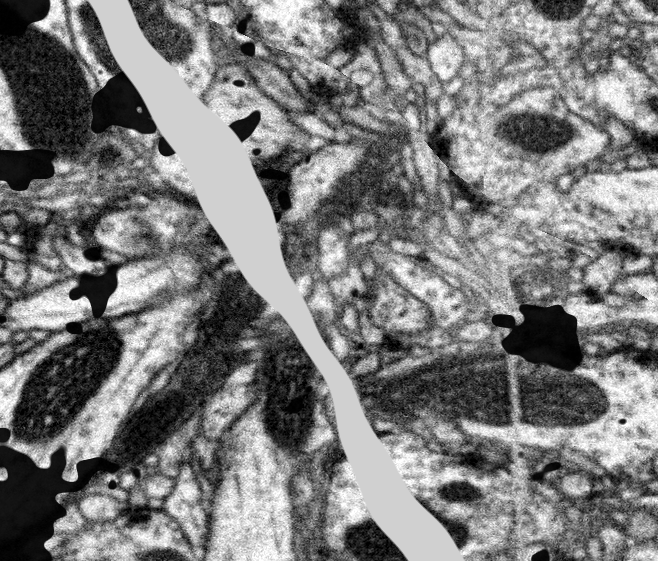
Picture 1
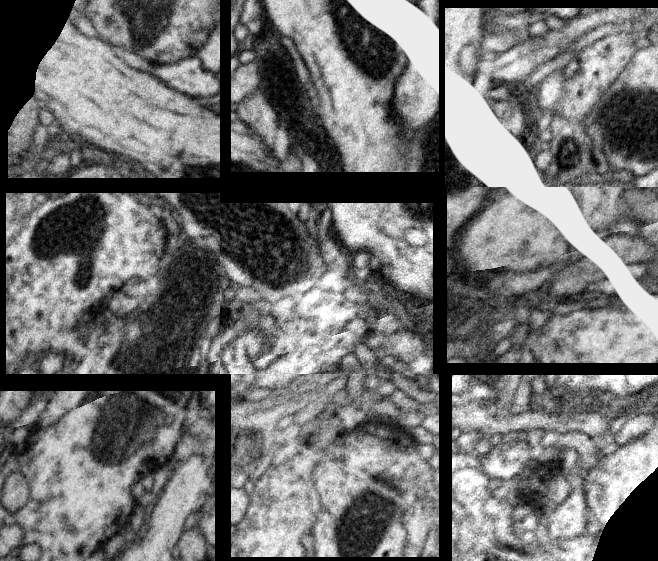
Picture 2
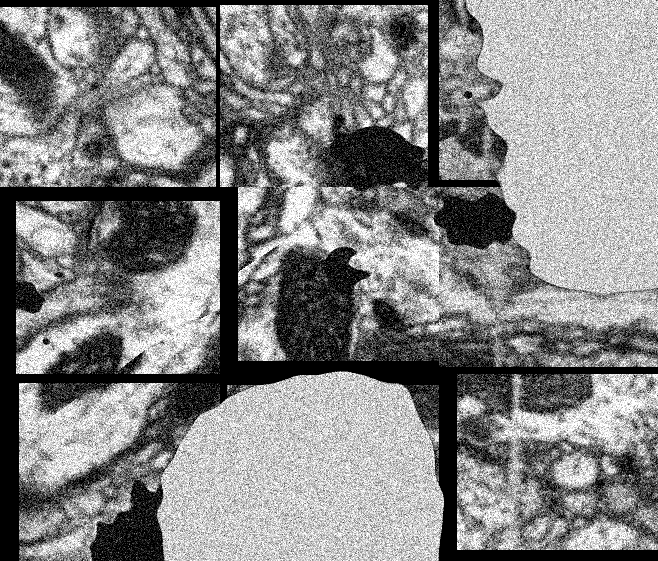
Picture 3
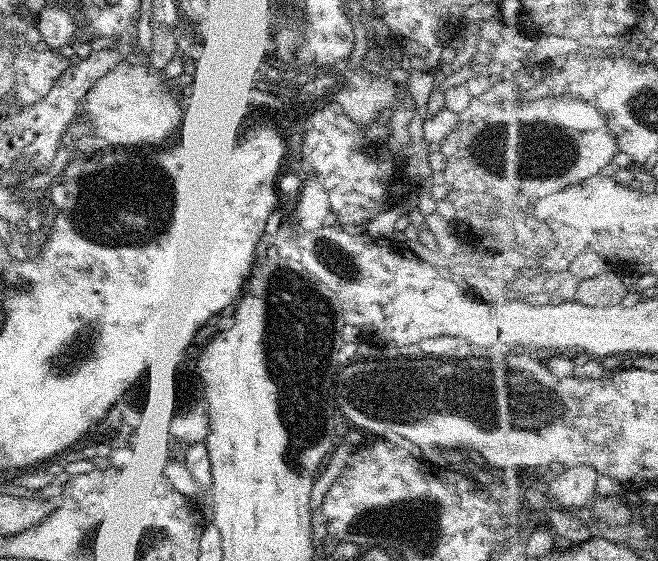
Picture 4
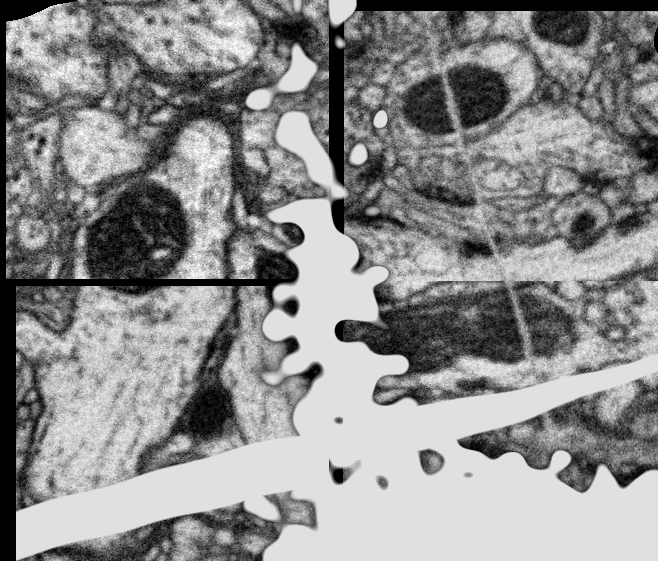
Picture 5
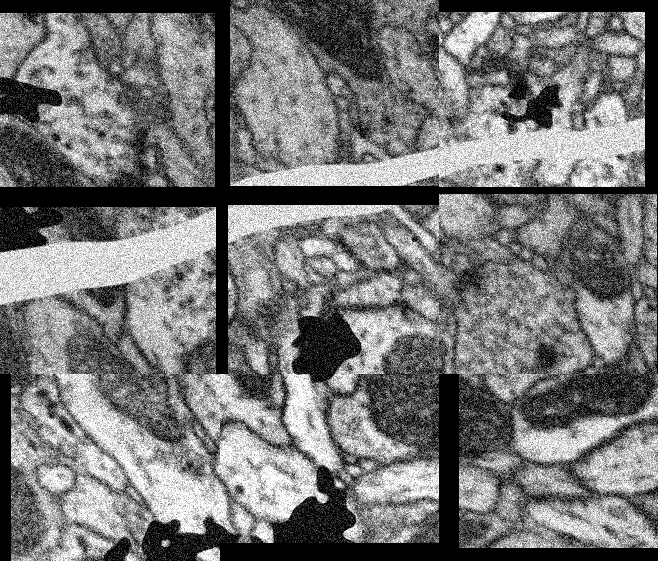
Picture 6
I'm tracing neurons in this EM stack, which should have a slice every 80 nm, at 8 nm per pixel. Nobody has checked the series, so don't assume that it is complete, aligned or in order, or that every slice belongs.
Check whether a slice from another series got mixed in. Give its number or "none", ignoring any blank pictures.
6

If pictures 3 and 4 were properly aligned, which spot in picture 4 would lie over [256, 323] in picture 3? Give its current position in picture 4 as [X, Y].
[239, 346]

